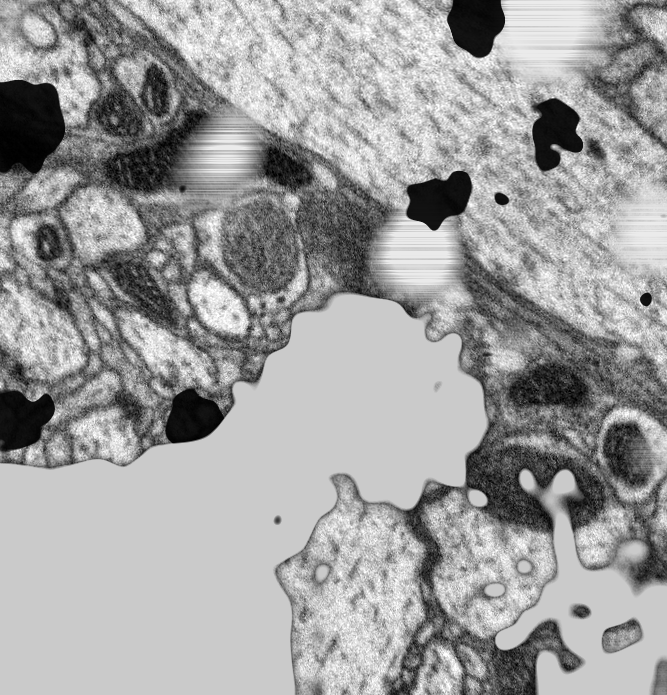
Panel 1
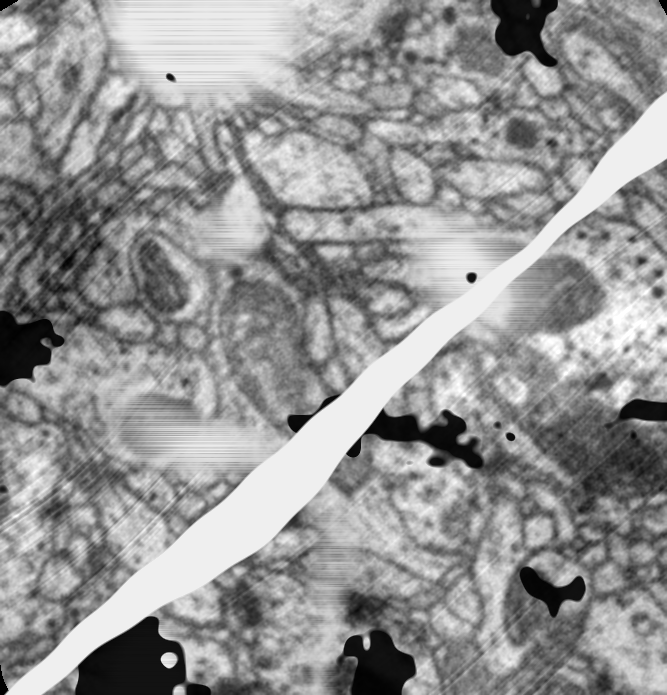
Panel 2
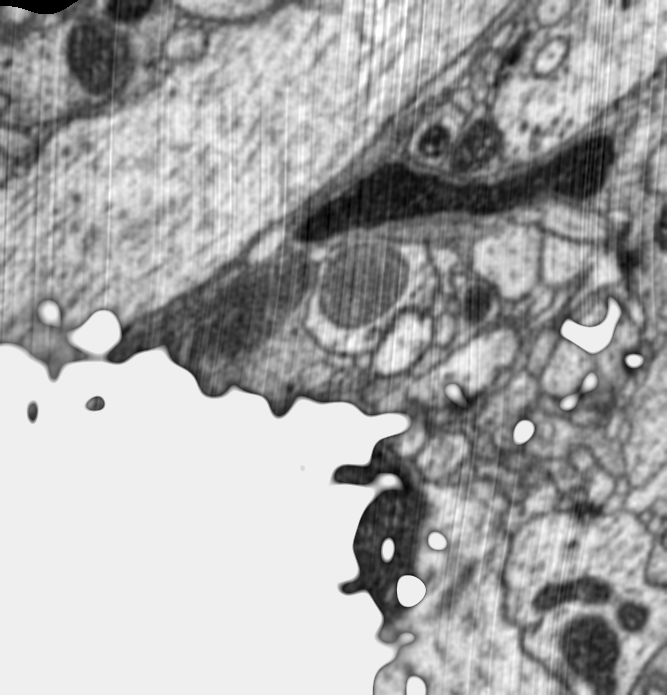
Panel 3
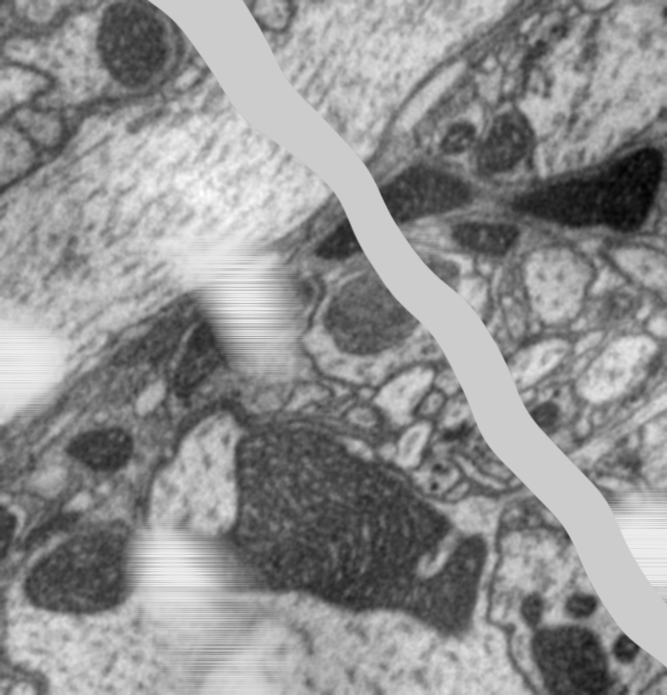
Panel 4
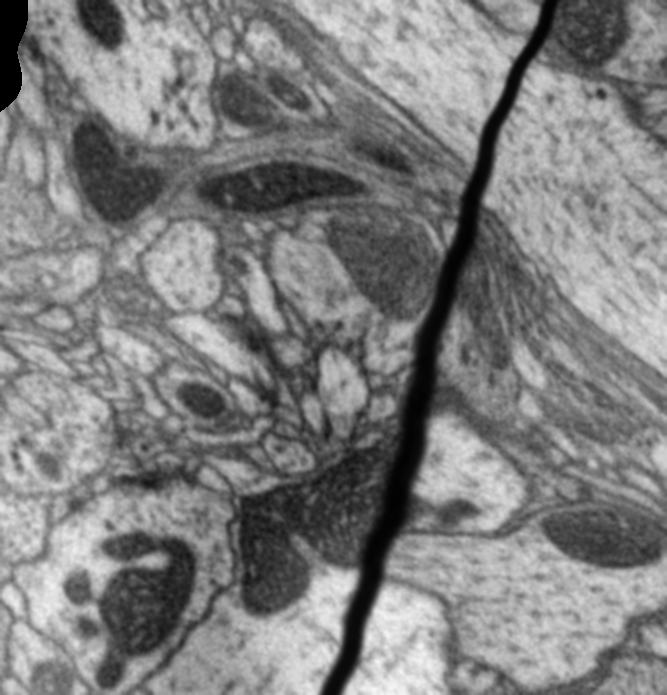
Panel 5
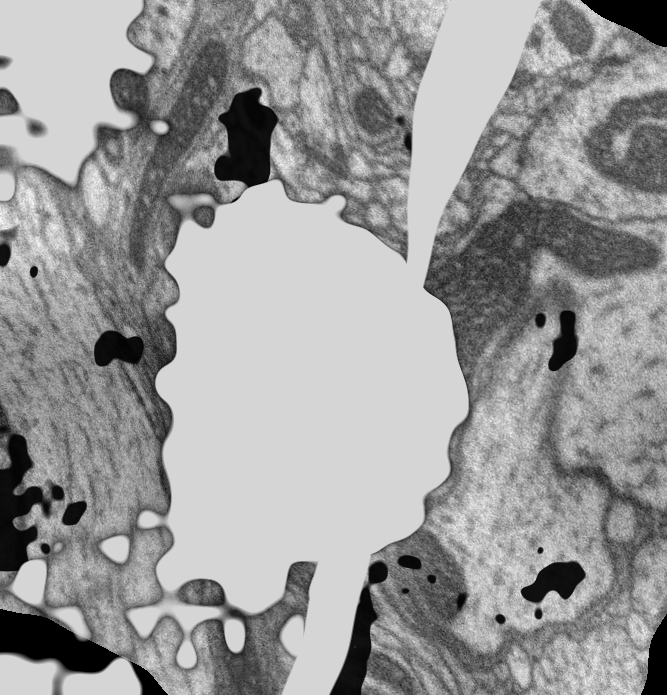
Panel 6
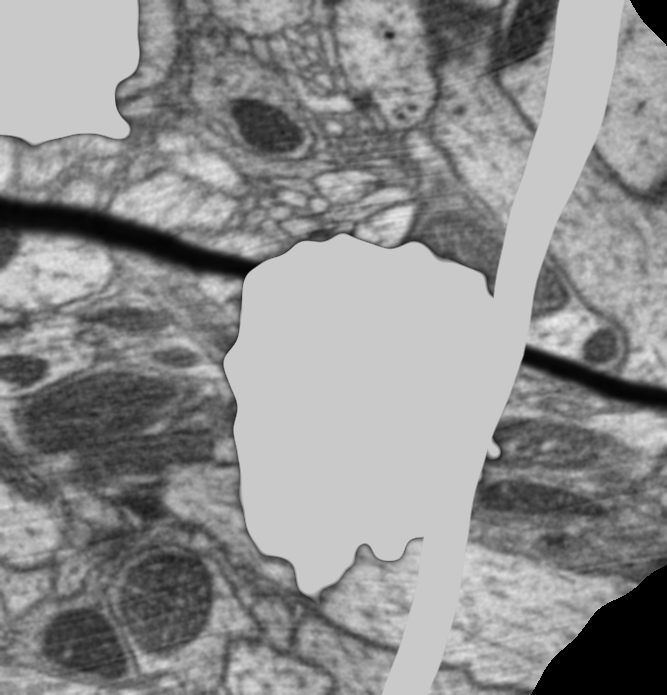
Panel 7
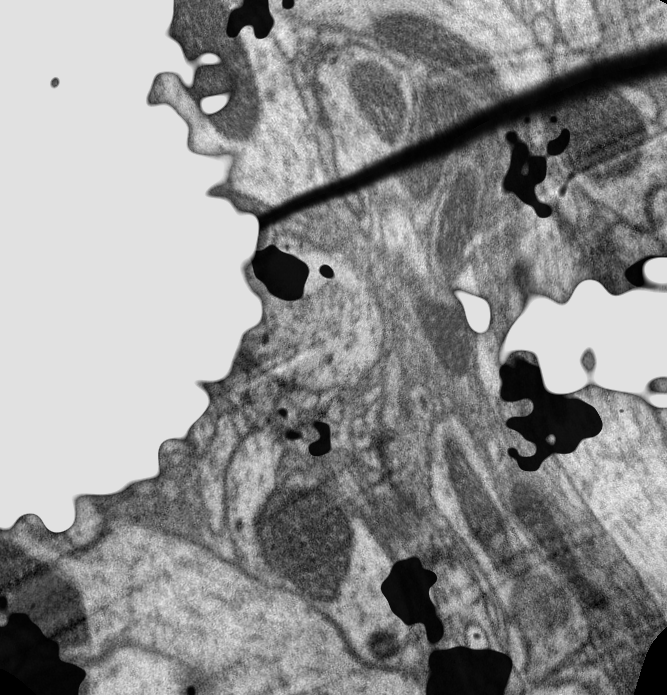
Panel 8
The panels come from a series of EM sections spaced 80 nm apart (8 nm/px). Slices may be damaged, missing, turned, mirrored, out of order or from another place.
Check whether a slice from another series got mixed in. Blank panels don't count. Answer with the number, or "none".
2

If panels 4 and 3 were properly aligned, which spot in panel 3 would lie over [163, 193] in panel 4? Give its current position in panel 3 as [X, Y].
[151, 194]

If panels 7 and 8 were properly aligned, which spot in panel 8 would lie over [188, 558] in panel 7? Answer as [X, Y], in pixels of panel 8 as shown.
[573, 161]

